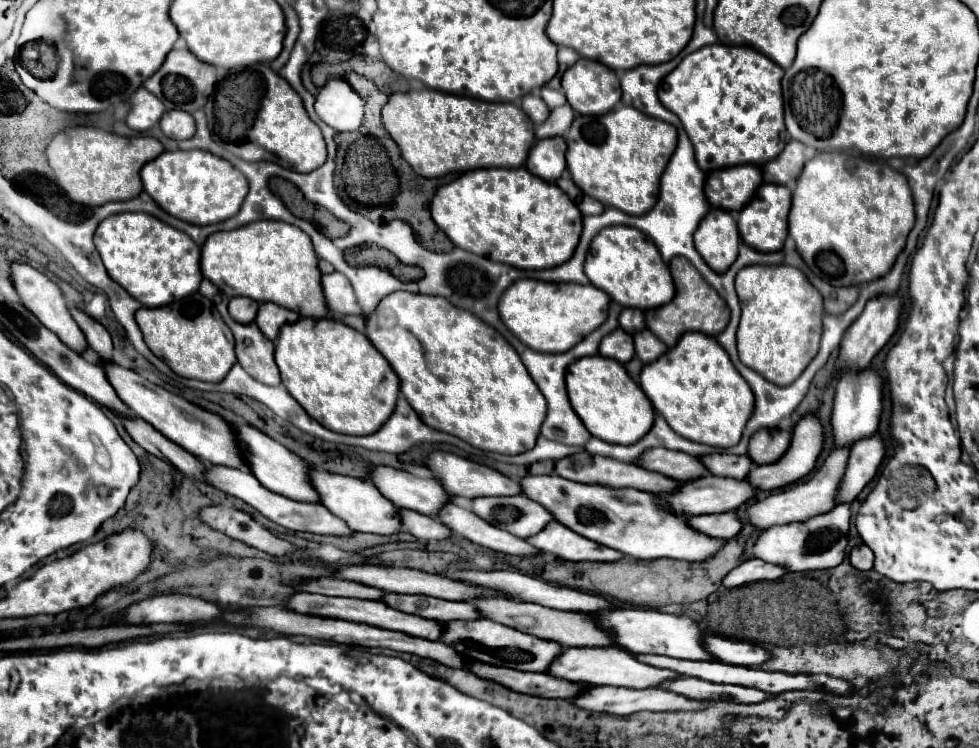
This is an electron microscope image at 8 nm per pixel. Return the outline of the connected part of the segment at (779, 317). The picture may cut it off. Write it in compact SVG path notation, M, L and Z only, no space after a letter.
M749 265L735 279L741 306L739 359L775 385L793 383L819 351L823 301L807 277L789 265Z

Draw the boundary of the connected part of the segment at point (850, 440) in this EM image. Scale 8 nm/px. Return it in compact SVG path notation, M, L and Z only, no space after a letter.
M859 371L859 373L845 373L845 377L839 379L833 399L833 411L831 411L831 435L833 435L833 447L853 447L857 441L871 437L877 431L879 417L883 409L883 379L875 371Z

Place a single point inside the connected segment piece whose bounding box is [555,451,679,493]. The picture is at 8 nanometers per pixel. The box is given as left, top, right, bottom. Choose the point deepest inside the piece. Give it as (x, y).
(591, 469)

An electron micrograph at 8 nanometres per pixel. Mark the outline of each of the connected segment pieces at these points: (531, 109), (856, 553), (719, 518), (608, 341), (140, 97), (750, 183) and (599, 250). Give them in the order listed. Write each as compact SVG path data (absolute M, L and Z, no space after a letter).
M535 93L525 95L521 107L523 107L523 111L525 111L537 125L543 123L543 121L547 119L547 115L549 115L549 107L547 107L545 101L543 101L539 95L535 95Z
M859 545L859 547L851 549L847 559L859 571L869 571L873 567L873 551L869 547L865 547L865 545Z
M719 513L719 515L701 515L691 517L689 527L697 529L699 533L705 533L707 537L715 539L731 539L741 529L741 521L735 513Z
M615 329L613 333L605 335L601 345L599 345L599 355L615 359L619 363L627 363L635 357L635 349L633 349L633 337L629 333L625 333L623 329Z
M139 89L131 97L131 111L127 115L127 125L131 129L145 131L155 123L159 123L163 111L165 107L161 105L161 101L157 101L157 97L153 97L153 93L149 93L147 89Z
M737 165L733 169L717 169L707 175L705 195L709 203L719 209L739 211L751 201L753 193L761 183L763 175L757 165Z
M615 225L601 229L587 253L585 273L595 287L609 293L609 297L623 307L637 307L645 311L667 305L675 295L667 263L661 259L655 243L635 227Z

